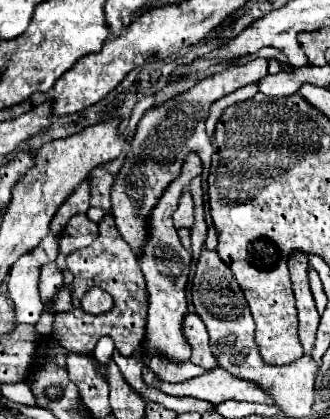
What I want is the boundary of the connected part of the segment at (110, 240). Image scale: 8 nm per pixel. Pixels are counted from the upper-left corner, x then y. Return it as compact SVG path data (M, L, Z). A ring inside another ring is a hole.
M106 215L98 227L100 227L100 233L94 239L94 243L90 245L90 251L80 249L80 251L74 251L66 259L68 269L74 273L71 296L75 308L55 315L52 330L54 339L44 341L42 347L38 347L38 351L44 353L44 357L56 361L58 365L64 365L64 359L70 351L92 351L96 347L98 339L104 335L112 337L116 349L124 357L130 357L142 345L142 339L144 339L144 327L146 327L148 317L148 292L142 271L138 267L138 261L136 261L130 245L118 233L112 215ZM90 287L100 287L112 295L112 299L114 299L112 311L108 311L106 315L94 316L80 308L81 297L84 297L84 293Z

